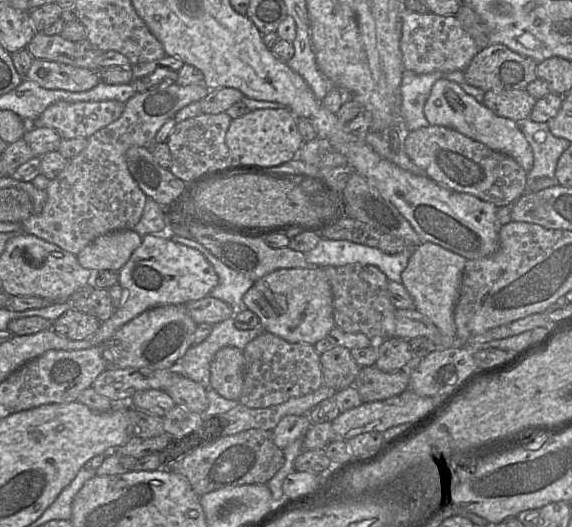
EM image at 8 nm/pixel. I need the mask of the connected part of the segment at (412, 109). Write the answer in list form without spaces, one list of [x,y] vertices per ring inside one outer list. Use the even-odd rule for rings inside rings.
[[[404,71],[400,85],[401,105],[397,120],[406,130],[411,131],[430,125],[424,115],[424,105],[433,84],[438,79],[447,79],[461,84],[465,81],[464,71],[436,71],[427,74]]]

